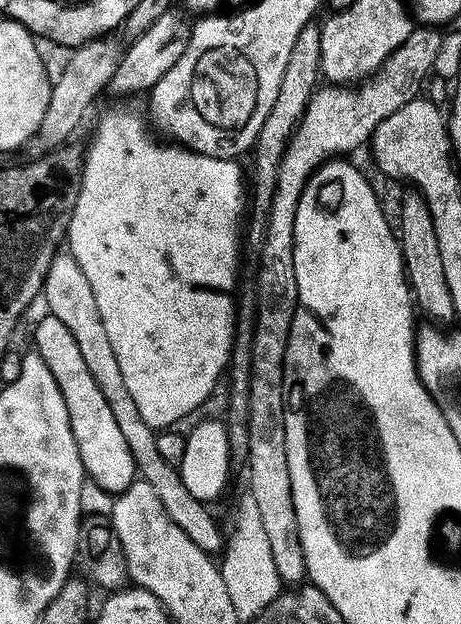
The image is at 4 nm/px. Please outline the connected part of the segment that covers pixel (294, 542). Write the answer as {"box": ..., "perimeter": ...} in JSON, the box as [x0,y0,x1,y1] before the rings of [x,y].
{"box":[245,25,444,585],"perimeter":[[[415,25],[412,26],[411,35],[396,49],[386,63],[371,76],[370,79],[358,85],[323,85],[316,90],[315,95],[309,101],[309,105],[305,109],[305,113],[301,117],[301,121],[297,125],[297,129],[293,133],[293,137],[289,141],[289,145],[285,149],[285,157],[281,161],[281,169],[277,169],[277,189],[273,193],[273,201],[269,205],[269,213],[267,214],[267,232],[263,235],[263,243],[257,248],[259,255],[259,269],[255,273],[253,286],[257,293],[257,321],[253,329],[253,353],[251,354],[251,376],[249,377],[249,421],[247,428],[249,429],[249,457],[245,476],[251,482],[249,494],[253,497],[253,501],[257,501],[257,509],[261,512],[261,522],[265,525],[265,537],[269,537],[269,549],[273,552],[273,565],[277,565],[277,573],[279,574],[280,584],[295,583],[299,585],[307,579],[307,570],[305,569],[305,553],[301,549],[301,541],[299,540],[299,530],[297,529],[297,517],[293,509],[293,493],[291,492],[291,482],[289,481],[289,461],[287,460],[287,450],[285,449],[285,405],[283,404],[283,370],[285,369],[285,353],[289,345],[289,333],[293,329],[293,317],[297,313],[299,306],[299,294],[297,293],[297,269],[295,268],[295,218],[297,217],[297,205],[301,201],[301,193],[307,188],[307,183],[311,180],[318,167],[322,167],[324,163],[336,158],[350,156],[350,151],[355,151],[359,146],[366,144],[371,136],[376,134],[386,124],[387,119],[391,115],[397,113],[397,109],[402,107],[410,108],[414,99],[420,98],[421,92],[428,86],[428,79],[431,78],[435,70],[435,62],[437,61],[437,52],[441,50],[441,41],[444,32],[435,25]]]}

